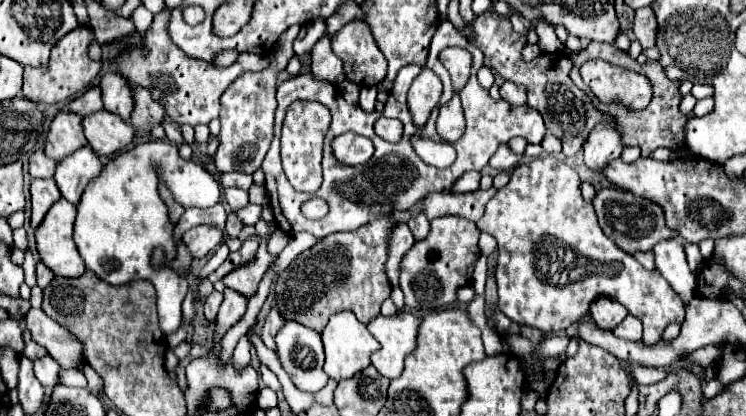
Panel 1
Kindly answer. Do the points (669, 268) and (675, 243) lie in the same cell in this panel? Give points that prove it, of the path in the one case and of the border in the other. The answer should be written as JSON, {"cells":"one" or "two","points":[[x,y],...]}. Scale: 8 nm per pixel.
{"cells":"one","points":[[674,256]]}

